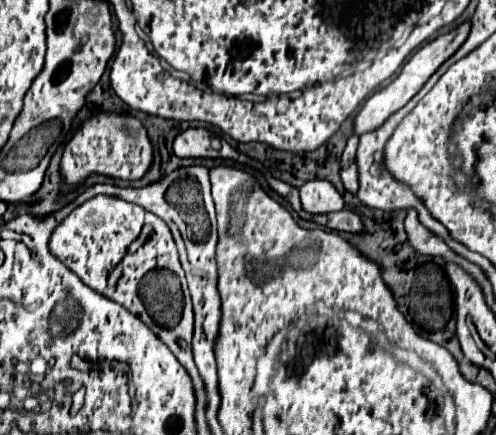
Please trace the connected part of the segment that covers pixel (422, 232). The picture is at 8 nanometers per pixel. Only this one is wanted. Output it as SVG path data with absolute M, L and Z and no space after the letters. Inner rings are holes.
M413 208L407 212L405 230L407 230L407 236L409 236L411 246L413 246L419 254L443 256L445 260L451 260L451 262L455 262L455 264L461 260L459 254L455 254L439 236L433 236L433 232L429 232L429 228L425 228L425 226L419 222L417 212L415 212Z

